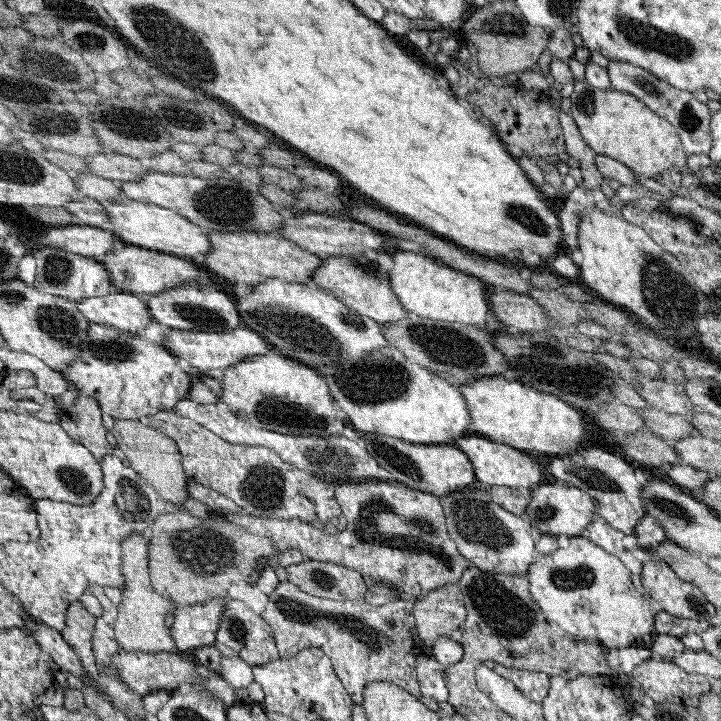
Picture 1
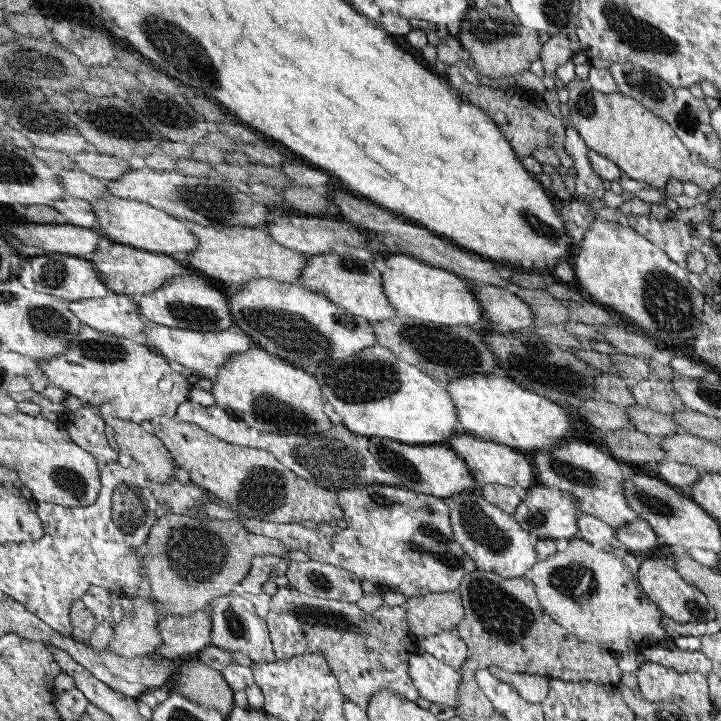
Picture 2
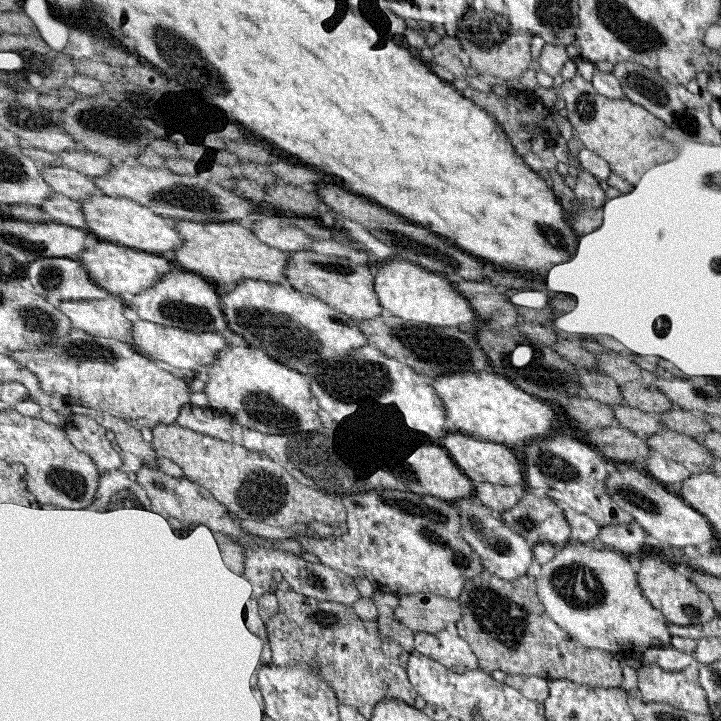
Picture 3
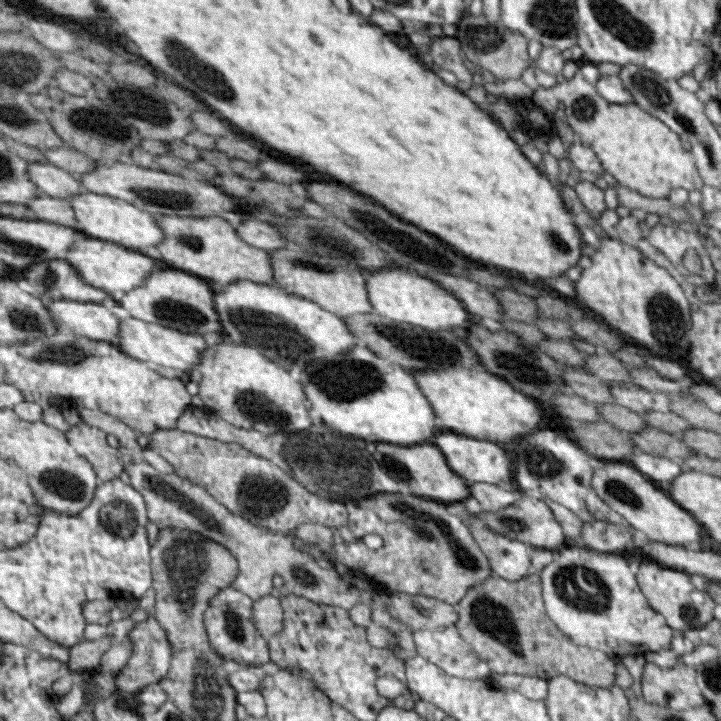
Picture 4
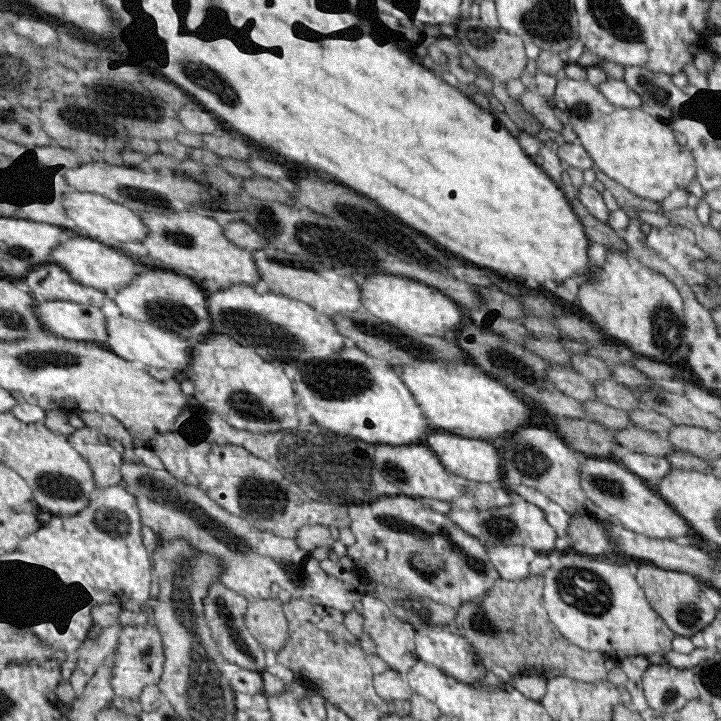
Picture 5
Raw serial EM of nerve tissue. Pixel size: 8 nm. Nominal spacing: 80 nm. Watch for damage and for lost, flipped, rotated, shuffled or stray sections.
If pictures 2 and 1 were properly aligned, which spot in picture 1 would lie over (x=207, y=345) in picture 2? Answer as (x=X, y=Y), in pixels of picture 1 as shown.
(x=207, y=345)

